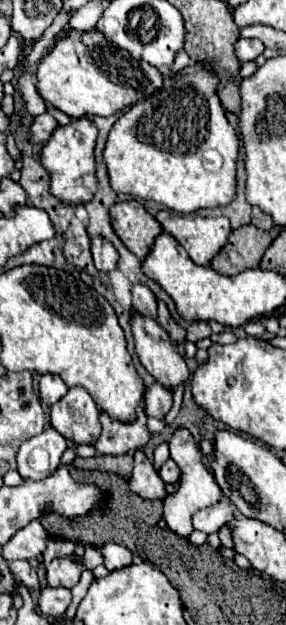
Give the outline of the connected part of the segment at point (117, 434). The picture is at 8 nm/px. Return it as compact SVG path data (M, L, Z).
M138 406L136 420L134 422L114 422L106 412L100 412L102 422L102 434L94 442L98 454L132 454L146 446L150 440L150 432L146 428L146 414L144 408Z

